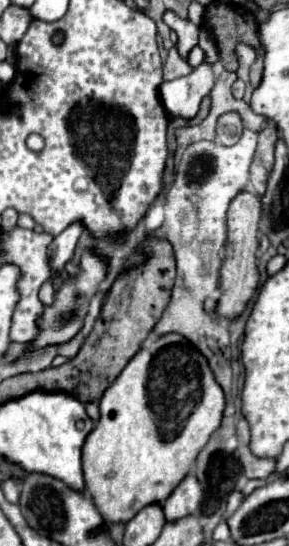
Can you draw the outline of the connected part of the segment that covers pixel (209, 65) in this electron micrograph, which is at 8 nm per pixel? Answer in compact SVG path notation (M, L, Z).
M203 27L199 29L199 47L205 51L203 63L195 67L189 77L181 77L175 81L163 81L159 87L163 107L169 113L185 117L185 119L195 117L199 111L201 99L211 93L217 81L215 65L221 61L219 49L211 45L211 37L203 33Z

